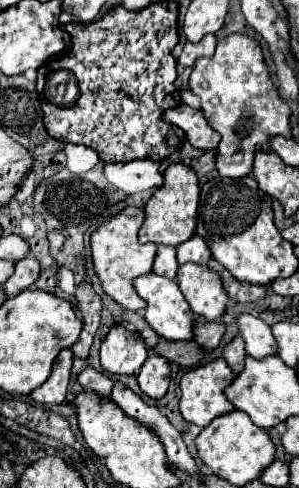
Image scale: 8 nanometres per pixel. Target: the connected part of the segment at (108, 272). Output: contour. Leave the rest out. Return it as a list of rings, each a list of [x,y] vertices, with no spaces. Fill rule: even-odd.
[[[128,206],[120,214],[112,216],[104,224],[100,224],[90,236],[92,262],[94,262],[96,276],[100,278],[102,290],[112,300],[116,300],[120,306],[124,306],[126,310],[144,308],[144,300],[136,294],[136,290],[132,286],[132,280],[136,276],[148,274],[152,270],[152,260],[154,260],[154,254],[156,254],[156,244],[152,244],[152,242],[140,244],[138,242],[138,228],[142,226],[142,222],[144,222],[144,212],[140,208]]]

